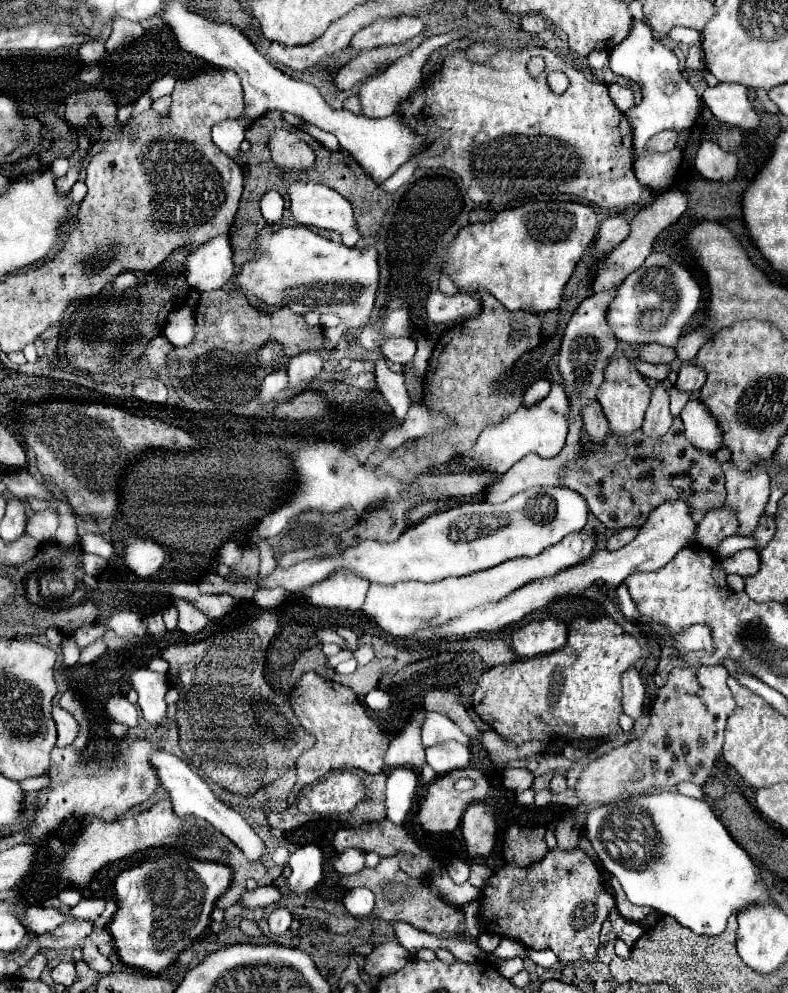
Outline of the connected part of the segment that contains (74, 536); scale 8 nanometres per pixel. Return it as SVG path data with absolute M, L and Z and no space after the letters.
M29 500L32 510L38 511L47 507L52 507L59 514L59 526L56 531L56 542L63 548L75 548L81 545L80 536L77 532L75 516L70 506L61 500L55 502Z

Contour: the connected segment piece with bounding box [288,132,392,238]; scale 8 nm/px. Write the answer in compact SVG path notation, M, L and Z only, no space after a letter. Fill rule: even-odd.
M300 132L300 138L314 150L316 154L316 160L314 160L314 166L312 170L302 170L302 172L288 172L288 178L290 180L312 180L312 182L320 182L320 184L326 184L330 186L332 190L336 190L338 194L344 194L348 196L348 202L352 204L354 208L354 216L356 216L356 226L360 230L360 234L366 238L366 236L374 236L380 222L382 222L382 216L384 212L390 208L392 204L392 194L386 194L378 188L378 184L360 168L360 164L346 152L328 152L324 150L324 146L320 142L316 142L312 136Z

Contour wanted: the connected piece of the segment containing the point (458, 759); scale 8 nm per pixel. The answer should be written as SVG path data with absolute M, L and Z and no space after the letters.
M448 740L426 748L426 762L434 768L438 776L452 770L460 770L470 764L470 748L456 740Z

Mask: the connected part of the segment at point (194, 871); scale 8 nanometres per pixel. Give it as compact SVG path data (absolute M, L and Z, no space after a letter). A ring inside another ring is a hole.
M182 854L152 858L142 862L142 866L122 870L114 880L114 898L118 910L108 926L120 960L128 966L142 968L150 974L158 974L170 964L174 964L178 960L178 954L186 950L188 944L196 940L202 934L202 930L210 924L210 914L214 910L214 904L228 890L230 880L232 880L232 872L224 864L202 862L198 858L182 856Z

